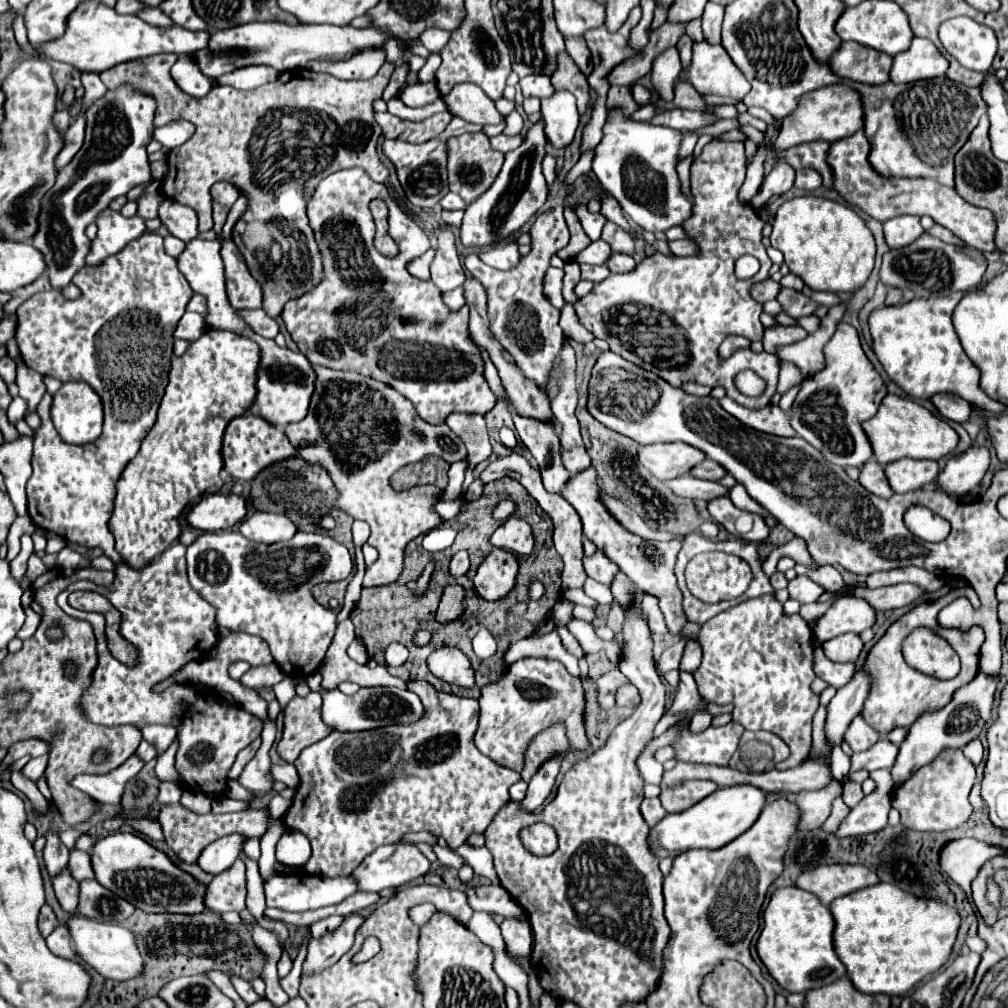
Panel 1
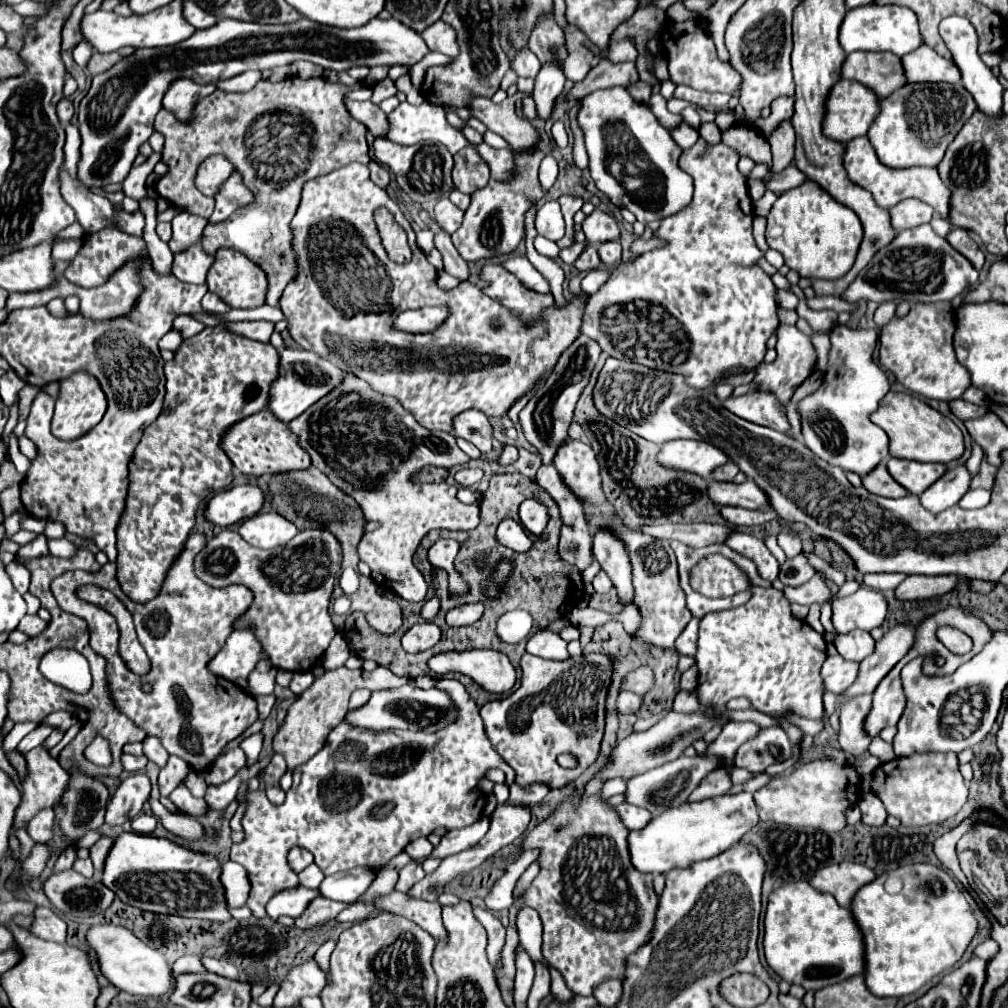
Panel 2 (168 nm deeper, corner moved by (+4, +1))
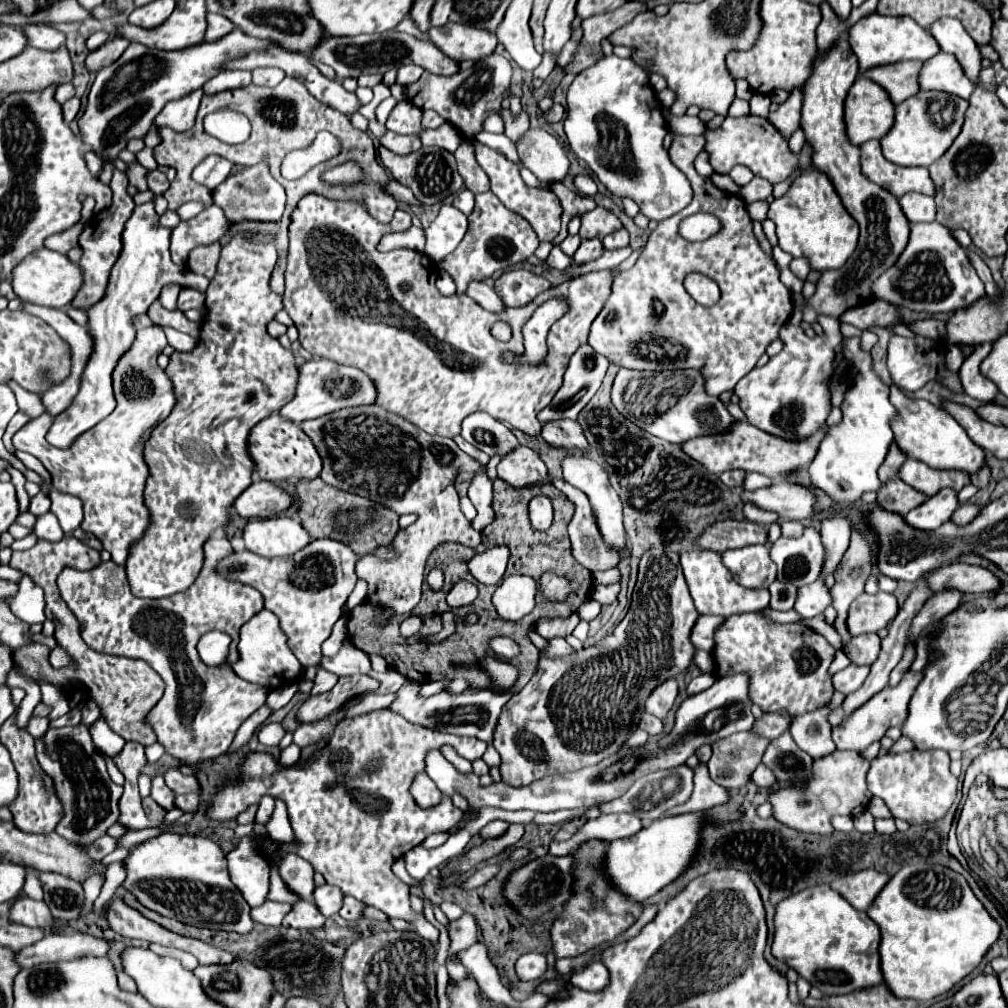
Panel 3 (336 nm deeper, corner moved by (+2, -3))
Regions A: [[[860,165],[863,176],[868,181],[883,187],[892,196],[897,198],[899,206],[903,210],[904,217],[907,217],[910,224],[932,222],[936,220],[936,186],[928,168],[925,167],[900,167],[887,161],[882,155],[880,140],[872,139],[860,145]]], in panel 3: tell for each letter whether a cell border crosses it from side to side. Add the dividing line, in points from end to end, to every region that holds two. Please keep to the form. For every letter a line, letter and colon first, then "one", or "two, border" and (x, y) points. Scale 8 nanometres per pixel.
A: two, border (933, 198), (921, 192), (911, 191), (903, 194), (898, 200)

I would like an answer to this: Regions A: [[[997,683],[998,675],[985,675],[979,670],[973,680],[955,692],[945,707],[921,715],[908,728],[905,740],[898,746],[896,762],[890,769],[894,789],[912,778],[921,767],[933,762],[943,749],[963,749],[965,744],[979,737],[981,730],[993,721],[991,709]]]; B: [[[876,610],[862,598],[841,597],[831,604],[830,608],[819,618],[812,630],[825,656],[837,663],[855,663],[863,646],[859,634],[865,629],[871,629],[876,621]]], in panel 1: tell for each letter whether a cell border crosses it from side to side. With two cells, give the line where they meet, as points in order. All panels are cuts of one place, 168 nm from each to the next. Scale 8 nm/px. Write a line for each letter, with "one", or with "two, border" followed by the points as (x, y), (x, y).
A: one
B: two, border (858, 635), (853, 632), (840, 633), (835, 637), (827, 639), (820, 645)

